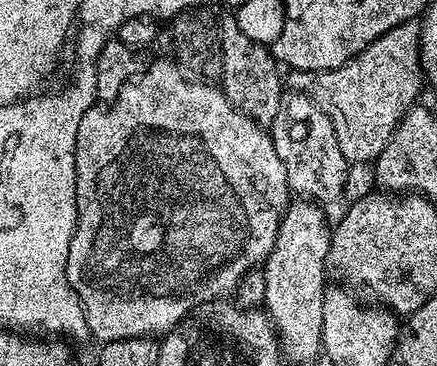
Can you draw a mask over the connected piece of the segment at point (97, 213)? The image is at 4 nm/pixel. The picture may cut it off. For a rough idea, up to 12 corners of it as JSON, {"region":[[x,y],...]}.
{"region":[[154,60],[75,139],[67,279],[156,338],[269,257],[273,138]]}

